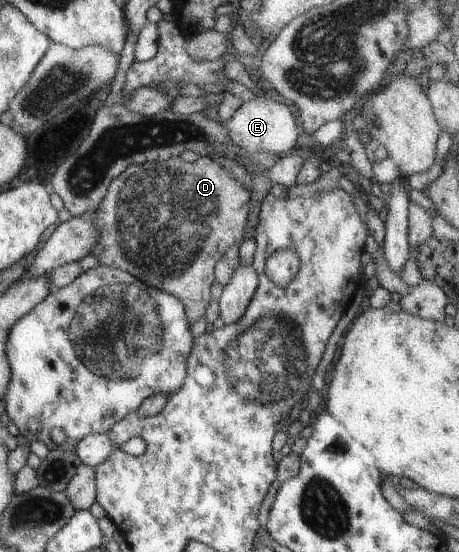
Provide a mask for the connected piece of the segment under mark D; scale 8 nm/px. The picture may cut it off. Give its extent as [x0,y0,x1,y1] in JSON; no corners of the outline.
[92,156,252,324]

